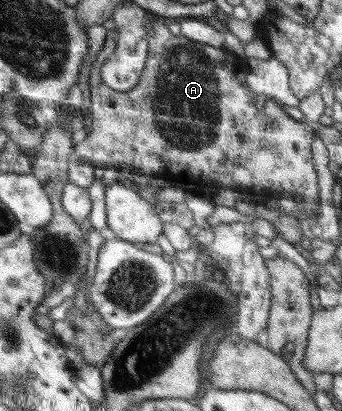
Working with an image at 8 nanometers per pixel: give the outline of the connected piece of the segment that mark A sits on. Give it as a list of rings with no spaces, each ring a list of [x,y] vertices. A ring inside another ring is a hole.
[[[157,17],[145,22],[145,27],[148,33],[148,62],[144,73],[141,74],[139,85],[133,90],[114,91],[102,80],[100,70],[107,57],[109,58],[107,43],[103,45],[97,60],[92,63],[88,77],[92,123],[88,134],[75,143],[72,163],[89,163],[93,167],[114,169],[121,164],[133,165],[143,173],[151,173],[153,176],[157,173],[177,175],[187,171],[195,179],[215,181],[217,185],[223,187],[238,189],[242,185],[247,185],[254,189],[255,193],[261,189],[269,189],[273,193],[287,193],[287,195],[297,193],[295,200],[302,210],[305,210],[308,216],[319,218],[319,215],[314,215],[313,211],[320,209],[319,179],[317,167],[313,164],[312,151],[314,127],[307,122],[291,119],[279,107],[277,113],[270,111],[271,137],[263,137],[265,123],[257,121],[259,117],[259,111],[255,109],[257,96],[251,94],[249,86],[245,85],[245,75],[247,69],[250,69],[245,59],[235,57],[232,53],[225,53],[223,49],[212,47],[207,43],[188,39],[182,34],[175,37],[169,31],[167,22],[161,25],[161,19]],[[265,145],[279,147],[279,151],[275,151],[275,161],[273,161],[273,151],[271,151],[271,161],[263,161],[269,159],[269,151]]]

